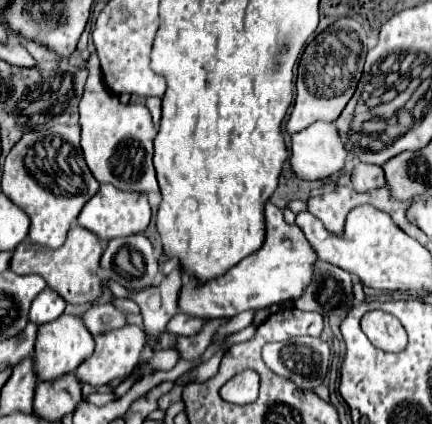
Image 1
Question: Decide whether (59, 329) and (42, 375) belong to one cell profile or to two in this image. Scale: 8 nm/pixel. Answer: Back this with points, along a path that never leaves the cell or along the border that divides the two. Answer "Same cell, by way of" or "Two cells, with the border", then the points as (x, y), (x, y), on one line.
Same cell, by way of (59, 367)

